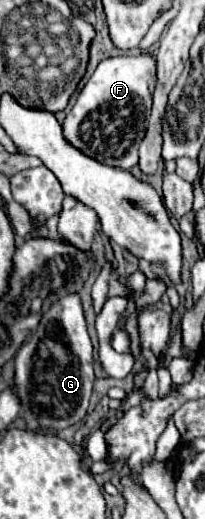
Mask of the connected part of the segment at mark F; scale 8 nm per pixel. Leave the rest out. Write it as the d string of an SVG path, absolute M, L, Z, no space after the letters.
M148 52L102 60L64 118L66 140L98 162L116 168L134 168L138 164L138 146L146 134L146 120L150 120L154 76L154 54Z

